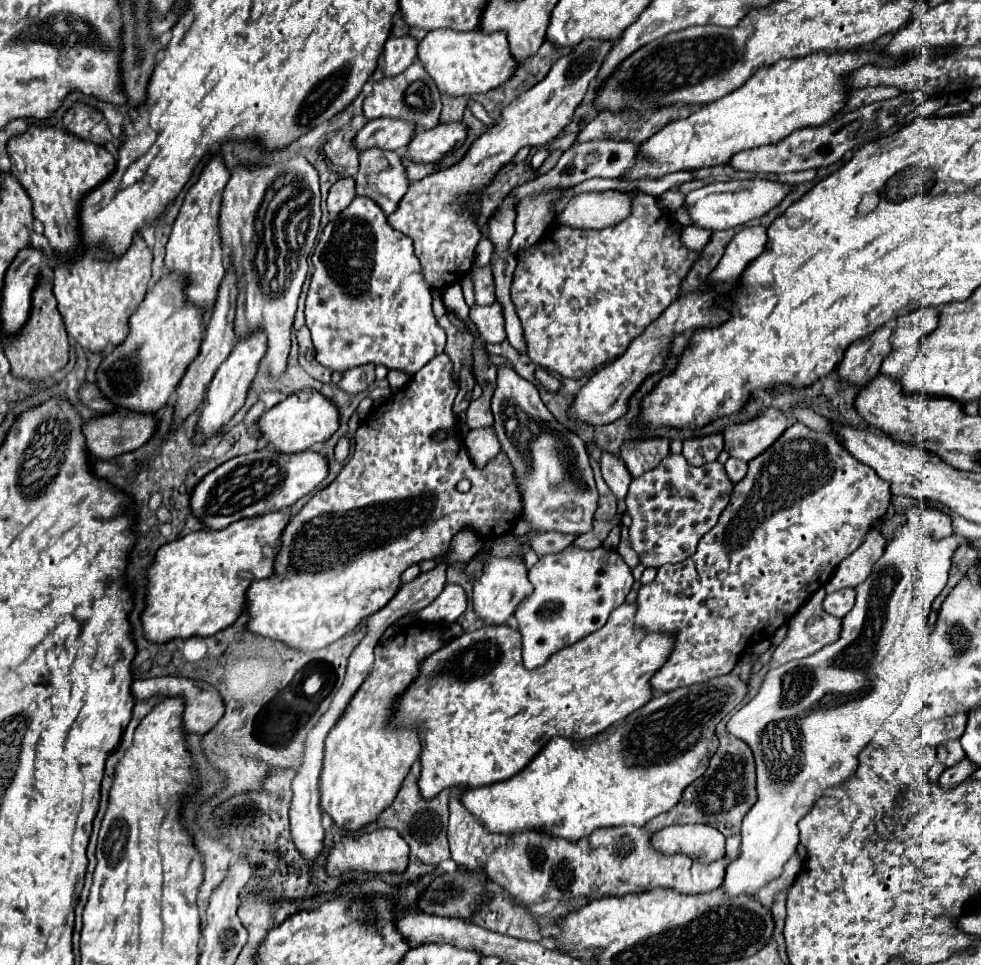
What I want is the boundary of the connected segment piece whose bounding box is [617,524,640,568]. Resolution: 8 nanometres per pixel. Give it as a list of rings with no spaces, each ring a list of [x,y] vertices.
[[[622,524],[620,525],[620,527],[621,527],[621,537],[617,551],[624,560],[624,562],[626,562],[626,564],[630,568],[634,568],[640,563],[639,556],[631,547],[629,541],[629,528]]]

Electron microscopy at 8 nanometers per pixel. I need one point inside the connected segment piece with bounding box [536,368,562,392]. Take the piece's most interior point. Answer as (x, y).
(549, 382)

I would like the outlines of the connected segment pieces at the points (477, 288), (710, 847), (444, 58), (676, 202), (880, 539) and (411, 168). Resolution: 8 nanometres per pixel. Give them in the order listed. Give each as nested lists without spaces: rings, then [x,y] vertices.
[[[490,266],[486,268],[474,268],[472,270],[472,280],[474,280],[474,292],[476,292],[476,302],[480,306],[490,306],[494,298],[494,280],[490,274]]]
[[[686,824],[686,826],[668,826],[654,834],[654,848],[664,854],[684,852],[700,862],[714,862],[724,856],[724,836],[712,826],[704,824]]]
[[[450,28],[432,30],[418,46],[418,60],[424,64],[432,80],[438,84],[440,92],[446,92],[450,96],[484,94],[508,82],[518,68],[518,62],[510,52],[504,30],[492,34],[484,34],[480,30],[470,32],[456,32]]]
[[[666,190],[666,192],[658,198],[658,204],[660,204],[660,208],[664,208],[664,210],[676,212],[676,210],[684,204],[684,194],[678,192],[678,190]]]
[[[872,524],[864,542],[860,544],[860,548],[856,548],[856,552],[852,552],[838,564],[836,574],[824,586],[824,590],[836,592],[846,586],[858,586],[862,580],[868,578],[868,572],[870,572],[872,564],[882,556],[884,546],[886,546],[886,538],[876,528],[876,524]]]
[[[406,160],[406,162],[404,162],[404,168],[406,168],[406,178],[408,178],[408,182],[422,180],[424,176],[430,176],[432,172],[436,172],[436,164],[416,164],[416,162],[412,162],[412,160]]]

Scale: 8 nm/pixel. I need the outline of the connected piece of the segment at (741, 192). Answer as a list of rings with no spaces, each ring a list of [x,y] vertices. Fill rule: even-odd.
[[[768,178],[714,182],[690,192],[686,196],[686,208],[696,226],[710,228],[710,230],[726,230],[726,228],[742,226],[750,220],[762,218],[772,208],[776,208],[790,192],[792,192],[792,184],[784,184],[784,182],[768,180]]]

